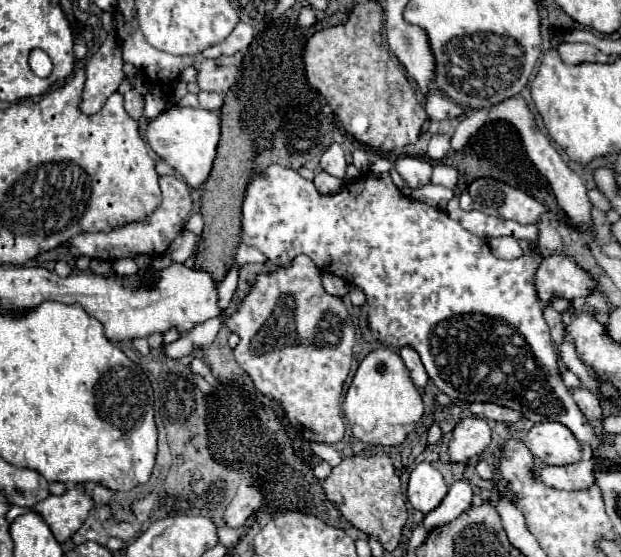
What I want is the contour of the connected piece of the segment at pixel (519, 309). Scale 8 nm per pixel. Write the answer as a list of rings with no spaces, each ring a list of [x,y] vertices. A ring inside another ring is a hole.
[[[269,165],[263,172],[254,172],[247,186],[247,191],[242,203],[242,214],[241,214],[241,241],[263,251],[269,261],[273,265],[289,265],[289,259],[295,259],[297,255],[307,255],[313,259],[313,263],[323,269],[323,271],[329,271],[353,285],[357,285],[366,296],[366,303],[369,305],[369,329],[373,331],[375,339],[379,339],[381,343],[387,343],[395,349],[401,349],[405,345],[411,345],[419,355],[421,355],[421,361],[429,373],[429,377],[433,379],[433,383],[443,391],[447,393],[451,399],[461,399],[461,401],[491,401],[491,403],[499,403],[503,407],[511,407],[511,409],[517,409],[521,415],[525,415],[529,421],[533,423],[539,423],[539,421],[557,421],[557,423],[563,423],[565,427],[569,427],[573,431],[573,435],[579,439],[579,443],[583,447],[589,447],[595,451],[595,457],[597,459],[605,459],[605,455],[601,455],[597,451],[597,447],[601,445],[601,435],[595,435],[591,425],[587,423],[585,415],[581,413],[581,409],[577,407],[577,403],[573,401],[571,397],[571,391],[563,385],[561,377],[559,377],[559,365],[557,365],[557,355],[553,351],[553,343],[551,343],[551,335],[549,335],[549,327],[543,319],[543,303],[539,301],[537,297],[537,289],[535,289],[535,271],[537,271],[537,261],[529,255],[523,255],[523,257],[517,257],[513,261],[505,261],[505,259],[497,259],[489,245],[473,235],[471,231],[463,229],[459,221],[453,221],[443,209],[435,209],[423,201],[415,201],[415,199],[409,199],[405,197],[391,181],[389,173],[381,175],[381,177],[375,177],[373,173],[367,173],[363,175],[359,181],[353,181],[353,183],[347,183],[347,187],[335,195],[321,195],[313,181],[307,181],[303,179],[297,171],[293,169],[287,169],[287,167],[281,167],[281,165]]]

